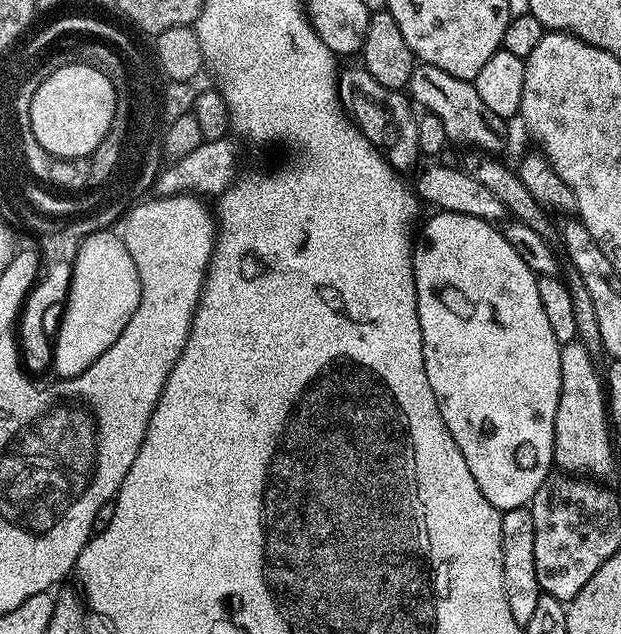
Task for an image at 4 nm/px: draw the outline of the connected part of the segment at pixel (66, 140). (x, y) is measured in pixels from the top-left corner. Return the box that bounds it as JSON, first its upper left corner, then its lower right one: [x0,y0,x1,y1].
[31,61,117,159]

